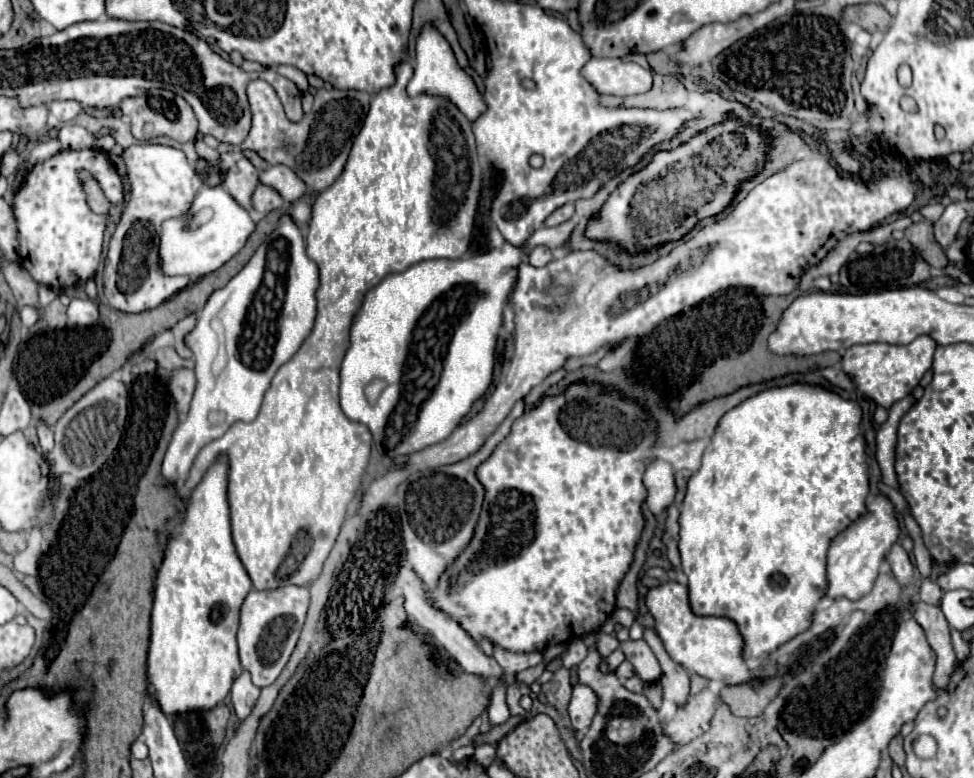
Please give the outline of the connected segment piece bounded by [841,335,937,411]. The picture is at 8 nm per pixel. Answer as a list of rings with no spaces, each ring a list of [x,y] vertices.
[[[927,335],[917,337],[909,345],[887,345],[887,343],[853,345],[843,353],[841,365],[843,365],[845,375],[849,375],[855,381],[857,389],[863,395],[867,395],[879,407],[885,407],[889,411],[891,405],[903,399],[905,395],[909,395],[919,385],[923,373],[931,369],[935,347],[937,347],[935,341]]]

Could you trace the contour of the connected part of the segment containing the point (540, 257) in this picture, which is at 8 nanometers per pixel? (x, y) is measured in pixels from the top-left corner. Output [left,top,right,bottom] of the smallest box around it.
[529,247,553,267]

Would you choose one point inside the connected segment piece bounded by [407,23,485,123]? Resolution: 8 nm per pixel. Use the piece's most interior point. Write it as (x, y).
(435, 70)

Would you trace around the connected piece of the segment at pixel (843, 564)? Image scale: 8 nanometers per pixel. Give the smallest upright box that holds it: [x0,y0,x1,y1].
[827,493,899,599]

